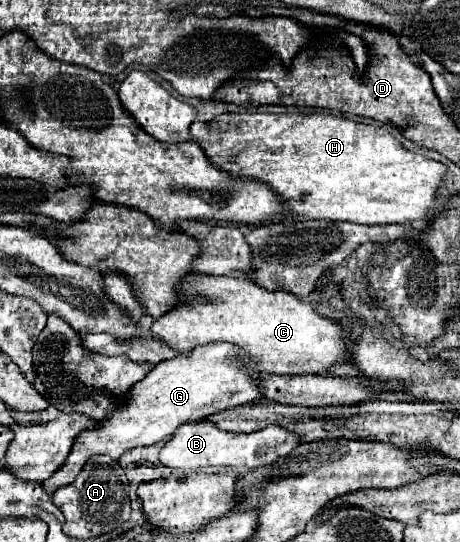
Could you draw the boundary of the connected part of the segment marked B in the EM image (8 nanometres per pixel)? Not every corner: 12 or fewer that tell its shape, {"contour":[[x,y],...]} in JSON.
{"contour":[[184,424],[160,450],[162,466],[252,470],[300,442],[280,426],[228,434]]}

